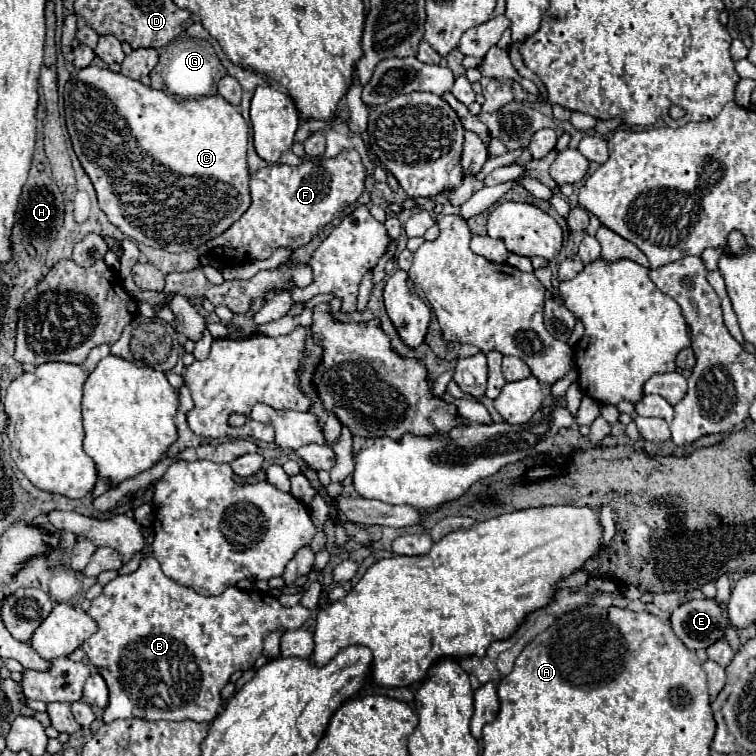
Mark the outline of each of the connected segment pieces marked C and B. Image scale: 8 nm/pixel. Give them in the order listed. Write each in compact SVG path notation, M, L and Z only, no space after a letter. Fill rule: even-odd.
M94 65L80 69L64 89L64 111L66 111L66 127L72 139L72 147L76 157L80 159L86 175L92 179L92 185L98 193L98 205L106 213L108 221L116 225L124 235L130 239L166 249L170 253L182 253L182 251L192 251L198 249L200 245L212 241L214 237L222 235L234 221L238 221L246 209L250 207L250 191L248 191L248 163L246 163L246 145L248 145L248 125L244 117L220 95L212 97L202 97L202 99L174 99L166 95L164 91L156 91L152 87L142 85L140 81L134 81L130 77L124 77L122 73L112 73L110 69L98 69Z
M146 555L134 573L118 575L102 589L102 595L92 601L88 615L98 623L98 633L86 639L82 649L90 665L98 669L110 689L110 703L104 711L106 723L130 717L148 721L192 719L196 723L210 723L218 715L222 705L220 689L230 681L230 675L254 665L262 655L262 645L268 633L276 629L300 629L310 617L310 609L302 605L282 607L276 597L256 589L242 591L238 587L228 587L222 595L204 597L166 577L154 555Z

